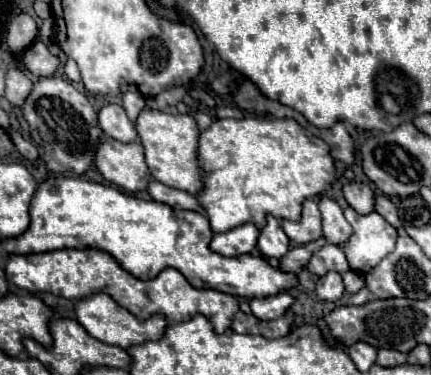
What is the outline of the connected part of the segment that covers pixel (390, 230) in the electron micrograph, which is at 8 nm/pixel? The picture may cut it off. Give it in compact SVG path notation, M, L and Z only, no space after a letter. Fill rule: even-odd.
M346 208L344 216L354 228L354 234L346 244L342 244L342 250L350 268L356 274L366 274L394 250L394 242L398 238L396 228L390 226L378 212L360 216L352 208Z

